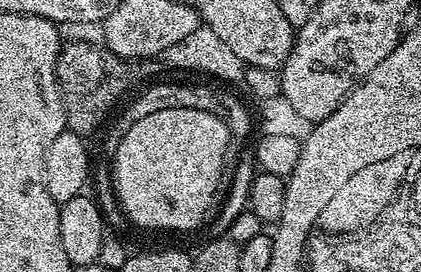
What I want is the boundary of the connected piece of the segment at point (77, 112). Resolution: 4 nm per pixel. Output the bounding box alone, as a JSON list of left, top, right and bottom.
[55,42,159,138]

